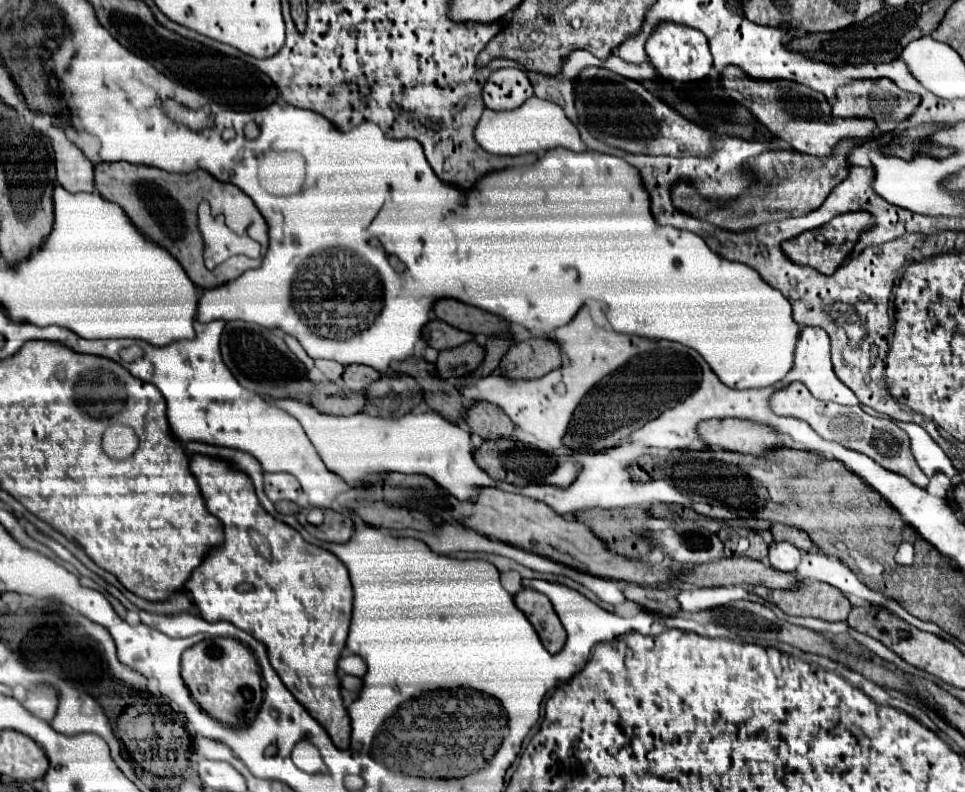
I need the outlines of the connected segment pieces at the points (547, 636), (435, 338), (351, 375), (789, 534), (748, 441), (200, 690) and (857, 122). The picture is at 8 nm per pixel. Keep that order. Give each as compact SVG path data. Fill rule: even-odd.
M521 589L513 599L515 599L515 605L527 615L527 619L535 627L545 649L549 653L559 653L561 647L565 645L565 629L551 601L535 589Z
M433 319L425 327L425 339L427 339L427 343L431 347L435 347L437 351L443 351L443 349L459 347L459 345L463 345L467 341L473 341L473 335L465 333L465 331L459 331L459 329L453 329L451 325L445 325L443 321Z
M345 365L341 379L351 391L365 391L377 377L381 377L381 373L367 365Z
M775 523L769 531L773 535L773 541L787 541L787 543L795 545L801 551L809 551L813 547L813 543L809 541L807 533L801 531L801 529L797 529L797 527L789 527L789 525Z
M707 419L697 425L697 433L713 449L753 455L761 455L771 447L783 445L769 427L741 419Z
M233 637L205 639L189 647L181 659L181 677L203 709L233 729L249 725L261 707L263 687L255 653Z
M725 67L719 79L721 79L723 91L731 99L747 107L759 123L763 123L775 137L787 141L799 153L809 153L809 155L819 155L819 157L829 155L839 139L869 137L871 131L875 129L875 123L871 119L855 119L855 117L833 119L827 99L821 93L811 91L809 87L795 81L785 81L785 79L759 81L759 79L751 79L739 67Z

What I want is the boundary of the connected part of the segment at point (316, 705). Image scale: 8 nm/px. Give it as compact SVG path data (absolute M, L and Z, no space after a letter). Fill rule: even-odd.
M195 453L191 455L189 467L193 477L197 479L197 485L201 489L209 513L215 515L223 525L223 543L219 547L209 549L201 565L193 569L191 577L185 583L185 589L193 595L193 601L201 617L205 617L207 621L221 621L221 619L229 621L235 627L253 633L255 639L265 641L271 665L285 683L285 687L325 727L333 743L339 749L347 749L351 735L351 725L349 725L351 719L343 707L343 699L339 693L339 679L337 679L337 661L345 647L349 621L351 621L351 601L353 601L347 567L333 553L329 553L323 547L307 543L293 527L269 515L261 507L249 475L235 469L229 461ZM247 529L259 531L269 541L271 559L263 559L257 555L257 551L249 543ZM239 583L249 583L253 585L253 589L237 591L235 585Z

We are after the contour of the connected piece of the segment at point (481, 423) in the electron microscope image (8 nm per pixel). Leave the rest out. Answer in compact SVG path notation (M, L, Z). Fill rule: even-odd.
M475 401L467 413L465 423L471 433L481 439L497 439L497 437L513 437L513 421L505 417L503 409L489 401Z

